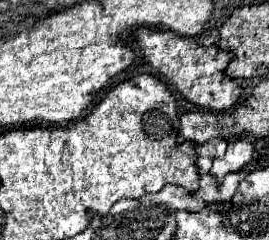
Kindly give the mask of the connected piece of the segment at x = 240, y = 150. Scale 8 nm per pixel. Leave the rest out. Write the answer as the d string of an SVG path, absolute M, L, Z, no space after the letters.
M247 135L235 137L229 141L227 153L219 159L213 159L213 167L211 167L211 175L217 177L217 181L221 181L227 173L233 171L241 171L253 157L253 143L249 141Z

